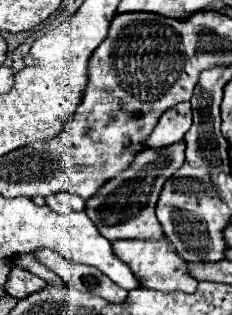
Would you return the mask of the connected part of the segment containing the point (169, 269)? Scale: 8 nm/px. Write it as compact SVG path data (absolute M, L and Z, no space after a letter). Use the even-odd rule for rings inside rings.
M140 239L114 241L114 251L118 251L118 255L122 255L126 263L130 263L130 269L134 271L134 275L140 275L140 279L144 279L142 285L148 289L194 293L198 287L198 281L194 281L194 277L188 275L186 263L174 251L170 251L170 243L166 239L162 241L140 241ZM136 251L142 255L136 255Z

